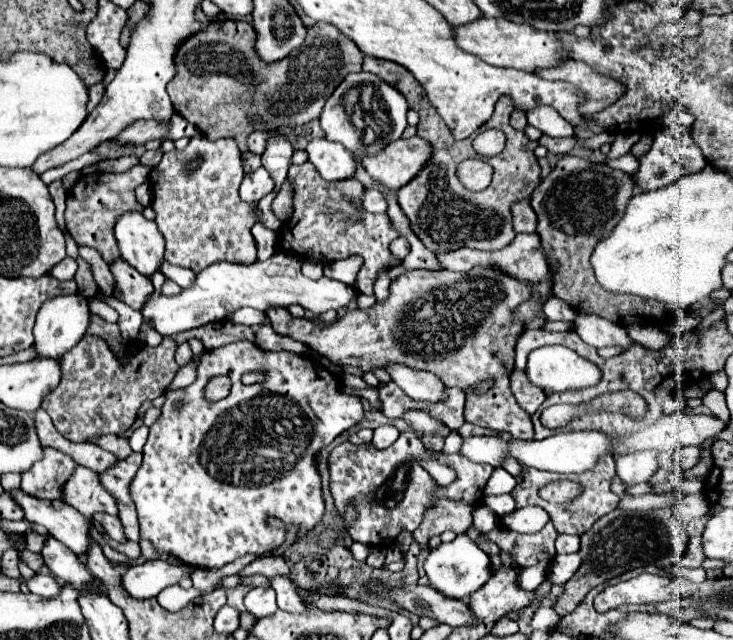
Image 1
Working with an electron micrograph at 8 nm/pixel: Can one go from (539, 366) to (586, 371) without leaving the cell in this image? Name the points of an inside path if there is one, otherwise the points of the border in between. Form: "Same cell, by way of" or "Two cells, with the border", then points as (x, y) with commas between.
Same cell, by way of (562, 375)

